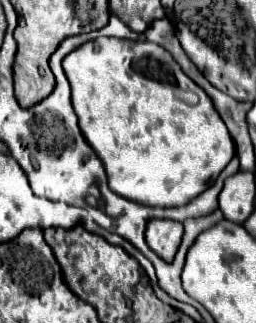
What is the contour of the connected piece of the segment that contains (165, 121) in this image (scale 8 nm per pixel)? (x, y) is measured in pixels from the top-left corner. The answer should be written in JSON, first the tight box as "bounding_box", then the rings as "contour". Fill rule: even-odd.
{"bounding_box":[64,38,234,208],"contour":[[[96,38],[64,58],[72,86],[72,104],[86,142],[102,160],[108,186],[122,198],[154,208],[178,208],[202,194],[234,156],[234,144],[212,100],[174,62],[170,52],[154,42]]]}

